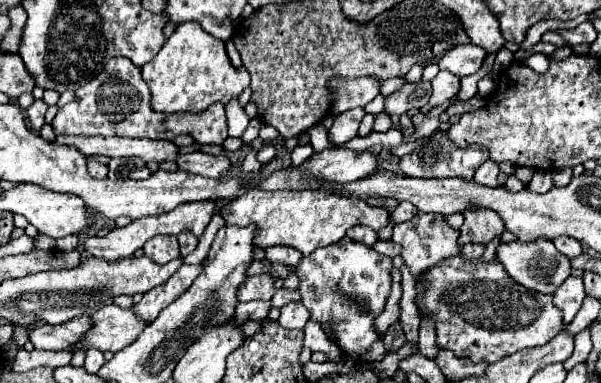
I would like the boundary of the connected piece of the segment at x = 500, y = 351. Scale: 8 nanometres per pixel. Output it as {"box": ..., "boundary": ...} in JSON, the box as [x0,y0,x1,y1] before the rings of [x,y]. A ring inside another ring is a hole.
{"box":[416,254,564,362],"boundary":[[[460,254],[456,258],[440,262],[438,266],[434,266],[434,270],[428,270],[420,280],[428,284],[428,292],[422,296],[422,300],[416,298],[416,304],[426,314],[434,314],[438,346],[452,350],[456,356],[468,356],[472,358],[472,362],[480,362],[480,360],[498,362],[514,352],[542,346],[550,342],[564,326],[562,310],[558,310],[552,304],[552,296],[538,294],[526,290],[524,286],[518,286],[506,274],[506,270],[498,266],[498,262],[490,262],[490,264],[482,264],[480,260],[470,262]]]}

